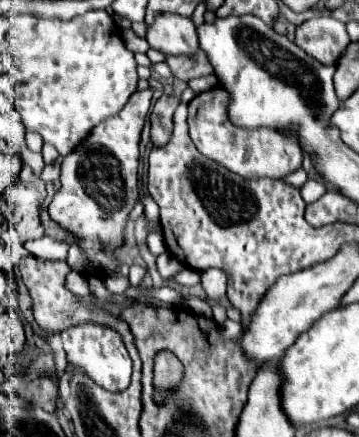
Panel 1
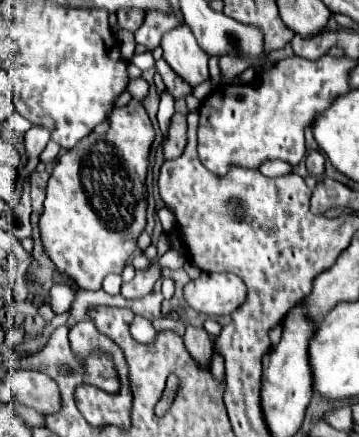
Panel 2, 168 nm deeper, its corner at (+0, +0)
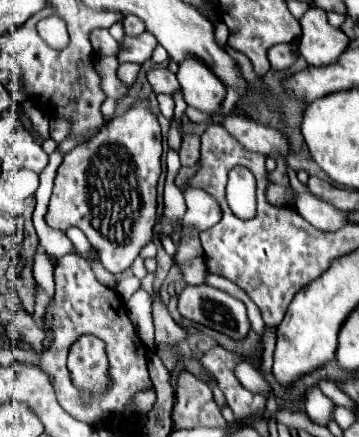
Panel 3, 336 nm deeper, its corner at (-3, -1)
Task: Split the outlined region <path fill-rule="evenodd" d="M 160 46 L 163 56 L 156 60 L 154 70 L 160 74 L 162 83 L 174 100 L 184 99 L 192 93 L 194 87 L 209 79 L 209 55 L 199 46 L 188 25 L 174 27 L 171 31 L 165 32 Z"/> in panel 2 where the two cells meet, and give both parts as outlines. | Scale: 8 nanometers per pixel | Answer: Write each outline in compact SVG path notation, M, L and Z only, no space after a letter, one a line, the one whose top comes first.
M188 25L165 32L160 46L163 50L162 59L191 88L209 79L209 55L199 46Z
M165 59L156 60L154 70L160 74L162 83L164 83L167 92L174 100L184 99L194 90L189 84L184 83L177 73L171 70Z

